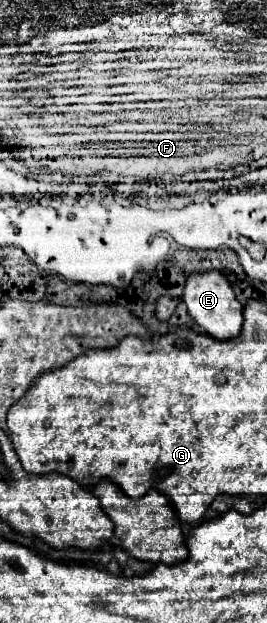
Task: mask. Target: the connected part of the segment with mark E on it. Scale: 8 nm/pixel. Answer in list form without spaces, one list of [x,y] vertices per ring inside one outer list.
[[[207,271],[207,273],[191,273],[185,283],[183,301],[187,305],[189,315],[195,319],[195,323],[211,337],[215,339],[231,339],[239,335],[243,325],[243,305],[235,299],[235,293],[229,285],[229,281],[219,271]]]

